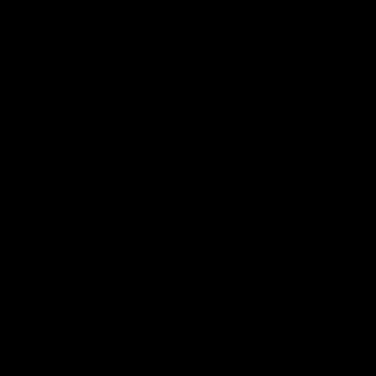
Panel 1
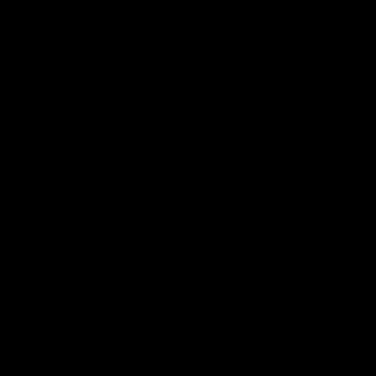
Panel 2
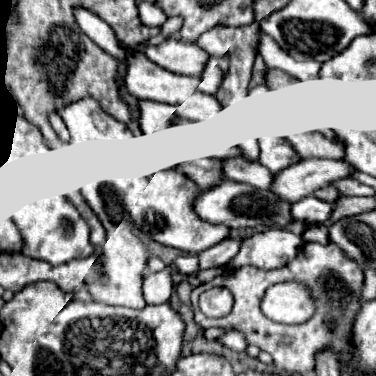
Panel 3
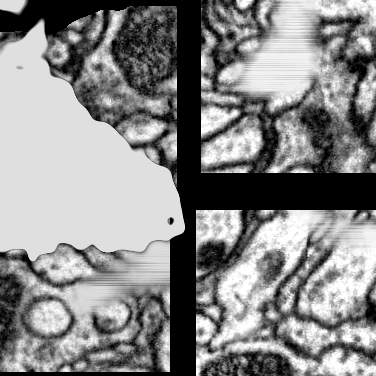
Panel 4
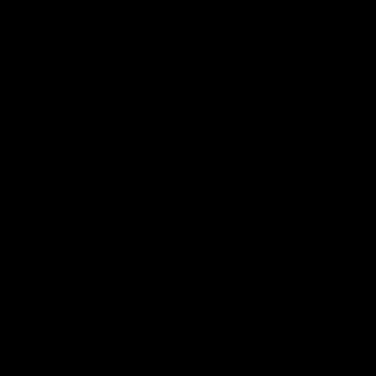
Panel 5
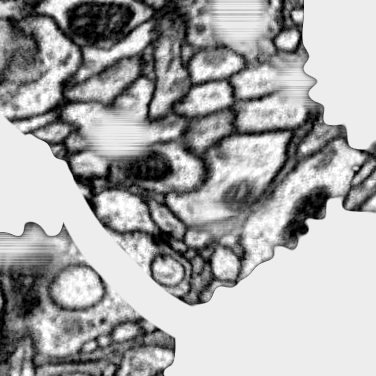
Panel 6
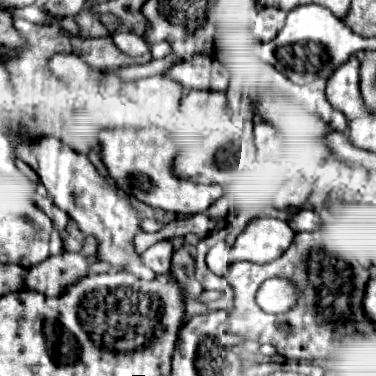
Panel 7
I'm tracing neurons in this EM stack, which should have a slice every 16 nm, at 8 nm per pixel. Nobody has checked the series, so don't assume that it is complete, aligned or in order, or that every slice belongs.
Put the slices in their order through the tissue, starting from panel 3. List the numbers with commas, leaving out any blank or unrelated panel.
3, 6, 4, 7

